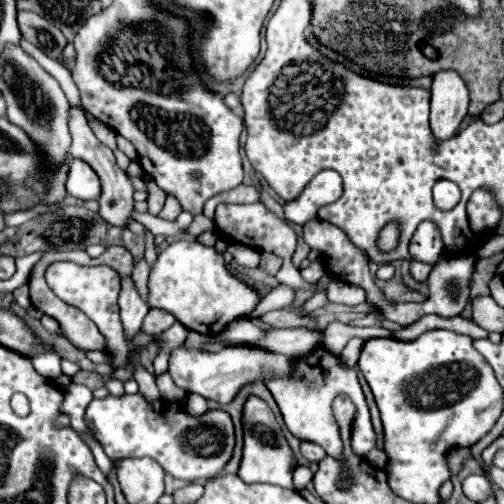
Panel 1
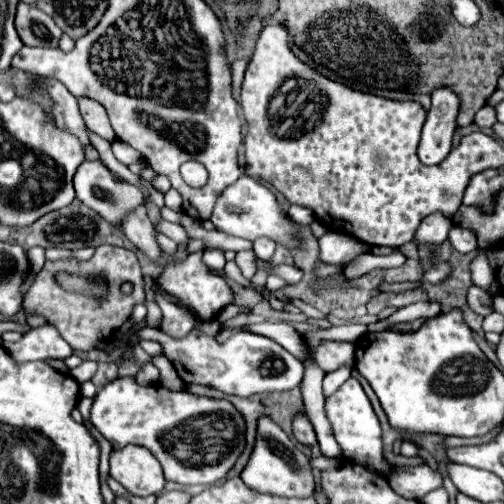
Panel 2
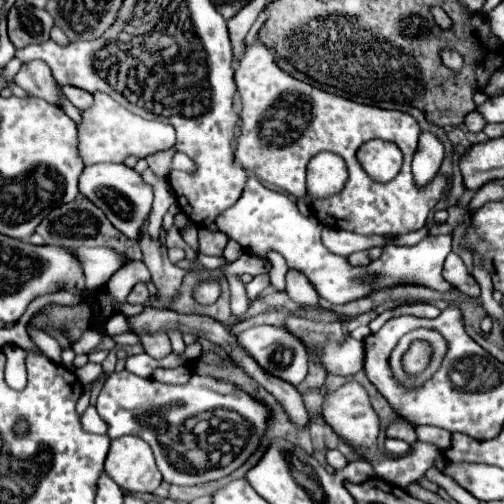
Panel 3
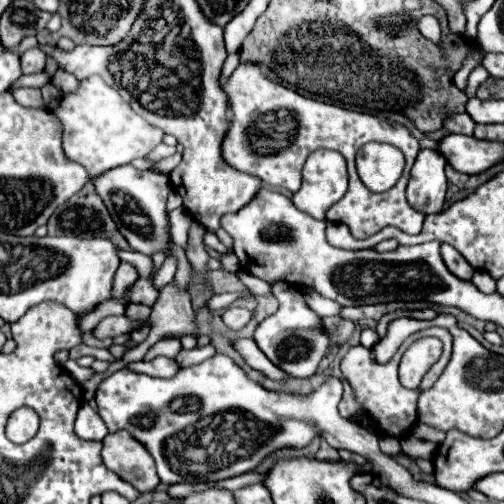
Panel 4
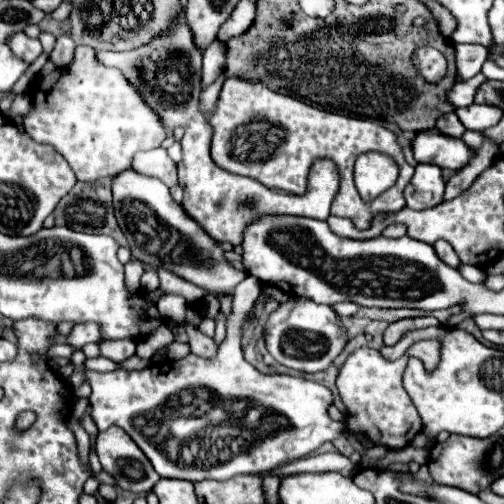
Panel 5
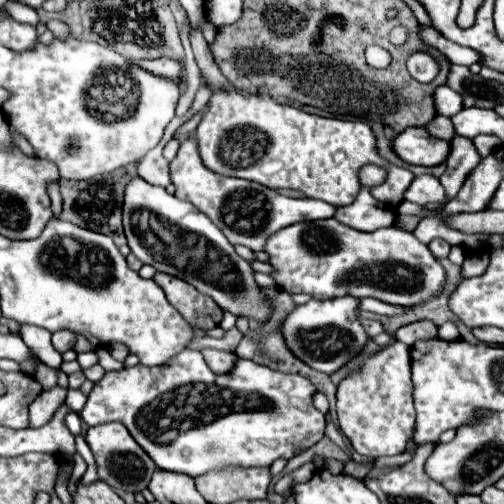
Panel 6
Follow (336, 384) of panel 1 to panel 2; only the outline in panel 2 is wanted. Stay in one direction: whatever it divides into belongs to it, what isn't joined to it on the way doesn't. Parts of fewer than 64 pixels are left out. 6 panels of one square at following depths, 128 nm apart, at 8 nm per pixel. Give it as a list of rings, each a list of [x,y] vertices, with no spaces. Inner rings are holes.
[[[350,378],[348,382],[344,382],[328,398],[328,418],[332,422],[336,440],[348,460],[352,460],[354,464],[364,464],[368,468],[378,468],[384,474],[392,472],[392,466],[382,458],[382,432],[379,419],[376,418],[372,404],[356,378]]]

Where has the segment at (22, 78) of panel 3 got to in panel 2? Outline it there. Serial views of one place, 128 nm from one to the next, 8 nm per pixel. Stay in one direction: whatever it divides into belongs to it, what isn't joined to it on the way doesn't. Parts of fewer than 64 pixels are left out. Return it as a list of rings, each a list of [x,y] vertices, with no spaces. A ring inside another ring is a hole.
[[[46,80],[44,84],[48,86],[48,94],[54,100],[54,116],[56,116],[56,122],[58,122],[56,126],[62,128],[62,130],[72,132],[80,140],[82,148],[92,146],[92,142],[88,138],[88,128],[86,128],[86,124],[82,120],[82,114],[78,110],[76,96],[72,96],[64,88],[64,84],[60,84],[56,80]]]

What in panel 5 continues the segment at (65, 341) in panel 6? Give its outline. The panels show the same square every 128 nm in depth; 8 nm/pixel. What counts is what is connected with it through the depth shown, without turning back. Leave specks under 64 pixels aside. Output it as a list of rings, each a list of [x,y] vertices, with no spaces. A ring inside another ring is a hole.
[[[76,324],[68,336],[68,344],[82,348],[88,342],[100,342],[100,324]]]

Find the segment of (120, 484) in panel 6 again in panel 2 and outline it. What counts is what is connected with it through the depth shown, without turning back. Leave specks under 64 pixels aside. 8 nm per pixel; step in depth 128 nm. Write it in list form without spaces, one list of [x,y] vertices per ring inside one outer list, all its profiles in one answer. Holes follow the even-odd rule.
[[[126,446],[110,454],[110,476],[134,496],[158,494],[164,488],[164,474],[158,460],[140,446]]]

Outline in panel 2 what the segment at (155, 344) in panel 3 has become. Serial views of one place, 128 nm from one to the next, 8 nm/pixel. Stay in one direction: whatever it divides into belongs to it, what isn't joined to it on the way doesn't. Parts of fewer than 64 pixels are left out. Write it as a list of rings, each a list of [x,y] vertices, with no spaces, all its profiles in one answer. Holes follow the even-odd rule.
[[[145,301],[145,306],[147,307],[147,315],[146,322],[150,327],[157,327],[157,325],[161,322],[162,312],[159,306],[155,302]],[[154,356],[152,358],[152,364],[160,370],[160,386],[168,388],[168,390],[184,390],[184,382],[180,380],[180,376],[176,374],[172,362],[166,360],[166,356]]]

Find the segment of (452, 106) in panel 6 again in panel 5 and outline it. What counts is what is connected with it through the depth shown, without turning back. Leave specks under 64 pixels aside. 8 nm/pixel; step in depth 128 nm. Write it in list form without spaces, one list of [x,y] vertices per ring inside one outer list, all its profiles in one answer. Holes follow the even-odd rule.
[[[463,81],[455,83],[450,90],[450,102],[456,108],[469,106],[474,102],[474,96],[481,83],[473,83],[473,81]]]

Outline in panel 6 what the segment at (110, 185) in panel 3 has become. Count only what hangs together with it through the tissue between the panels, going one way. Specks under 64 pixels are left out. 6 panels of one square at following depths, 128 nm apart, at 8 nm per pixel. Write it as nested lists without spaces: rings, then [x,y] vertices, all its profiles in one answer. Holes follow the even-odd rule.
[[[136,176],[132,182],[126,184],[124,190],[124,206],[122,206],[122,222],[124,222],[124,234],[128,238],[128,246],[132,254],[142,260],[144,264],[152,264],[158,272],[172,274],[188,284],[192,284],[198,292],[208,294],[214,298],[214,302],[222,308],[232,312],[234,316],[246,316],[246,318],[256,318],[258,322],[266,322],[270,318],[272,306],[262,298],[260,286],[254,282],[252,268],[246,260],[242,260],[236,252],[234,246],[224,238],[224,234],[204,216],[198,208],[192,204],[178,200],[176,196],[168,194],[162,186],[148,184],[140,176]]]

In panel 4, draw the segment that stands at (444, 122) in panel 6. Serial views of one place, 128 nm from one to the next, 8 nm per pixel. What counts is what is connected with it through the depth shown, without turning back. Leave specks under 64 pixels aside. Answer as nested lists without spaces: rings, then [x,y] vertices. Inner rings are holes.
[[[456,114],[450,116],[444,124],[452,134],[472,134],[474,132],[474,120],[468,114]]]

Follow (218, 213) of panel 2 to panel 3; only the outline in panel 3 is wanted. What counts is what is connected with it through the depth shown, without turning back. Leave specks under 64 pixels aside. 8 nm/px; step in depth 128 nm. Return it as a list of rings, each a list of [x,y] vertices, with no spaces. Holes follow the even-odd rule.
[[[254,174],[248,176],[240,200],[232,208],[220,212],[216,226],[220,232],[234,238],[244,250],[248,248],[250,254],[266,256],[268,250],[280,252],[286,258],[288,268],[302,272],[314,284],[318,294],[332,304],[346,304],[398,284],[420,284],[438,292],[452,290],[452,286],[442,278],[444,258],[450,254],[450,234],[426,236],[414,246],[386,244],[378,260],[370,262],[368,266],[350,266],[346,258],[324,248],[320,242],[320,222],[314,216],[302,216],[294,198],[262,186]]]

